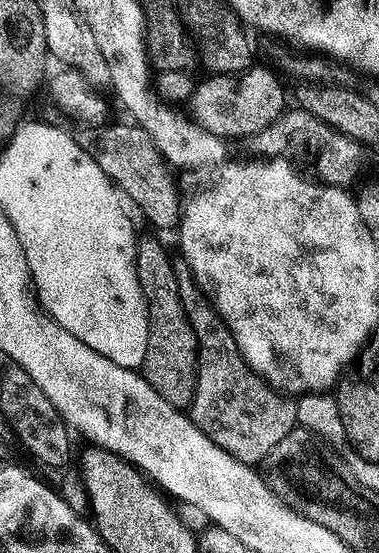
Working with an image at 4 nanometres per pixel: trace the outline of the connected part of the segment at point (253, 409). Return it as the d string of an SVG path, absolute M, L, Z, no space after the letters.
M179 259L174 262L177 275L177 291L185 307L185 319L197 335L199 348L199 374L195 380L195 394L189 406L189 416L217 447L221 447L233 459L255 467L258 466L289 431L297 427L295 401L278 389L267 384L259 374L247 366L233 335L221 315L211 305L191 275L187 262Z

